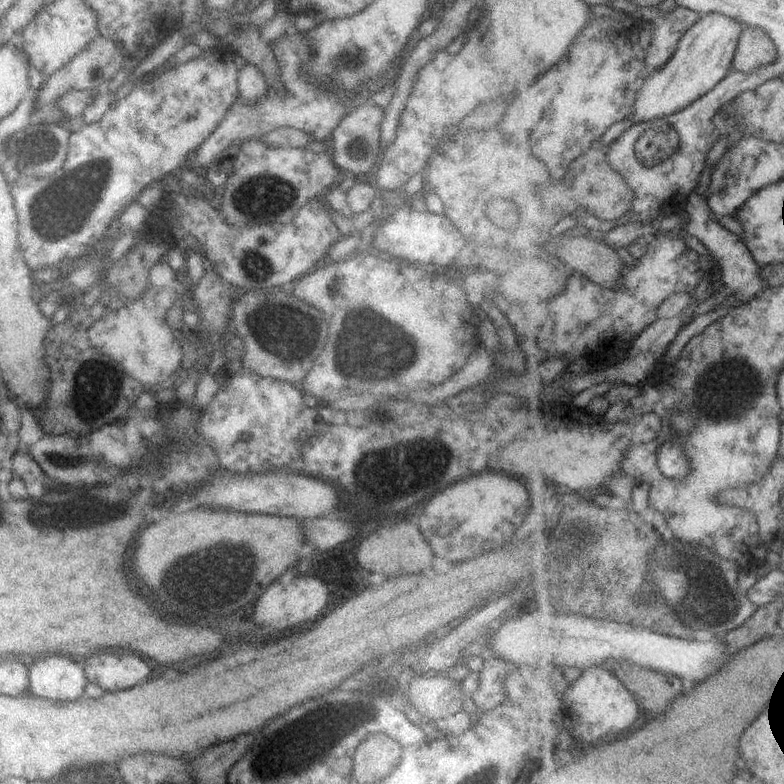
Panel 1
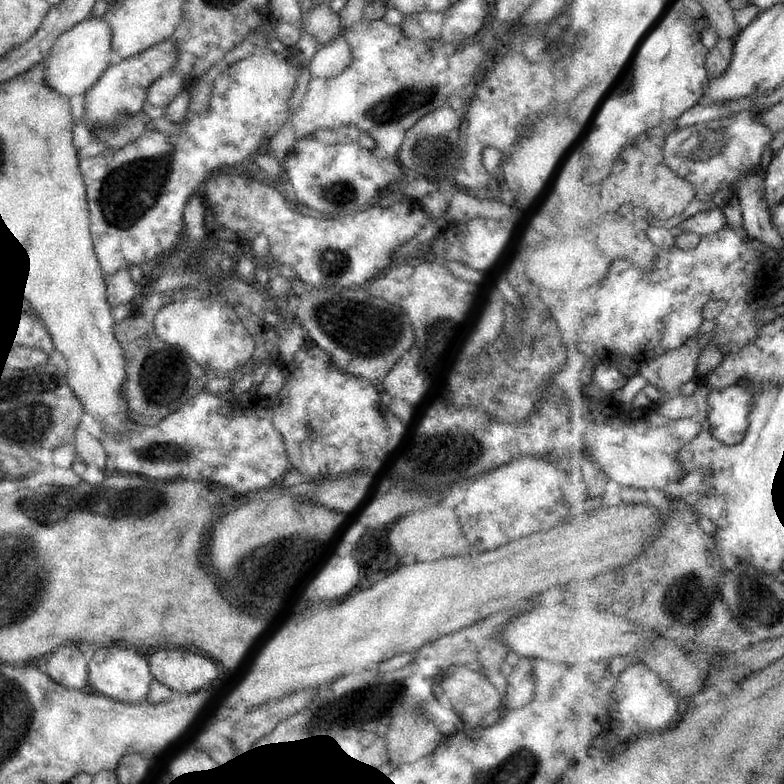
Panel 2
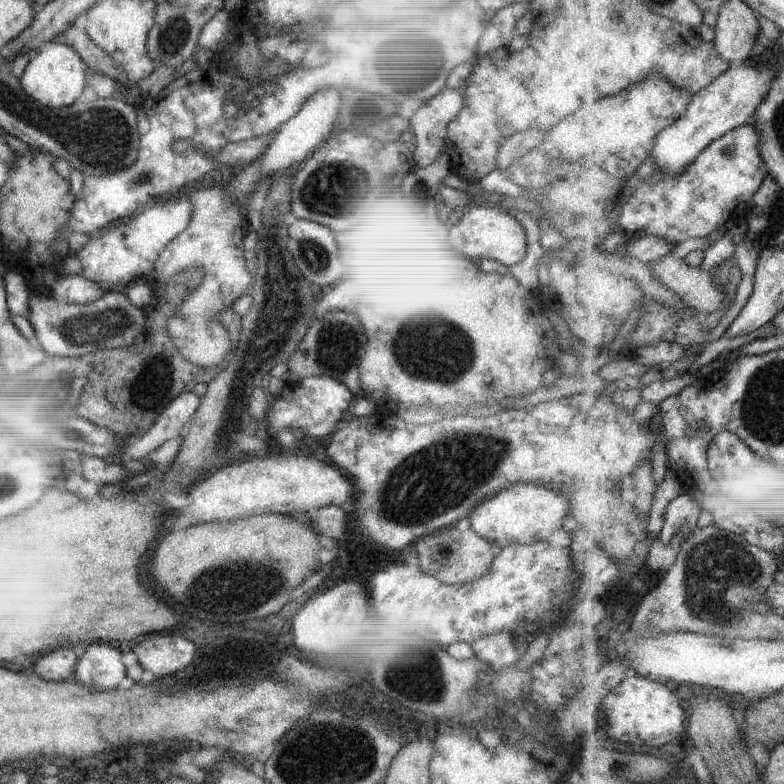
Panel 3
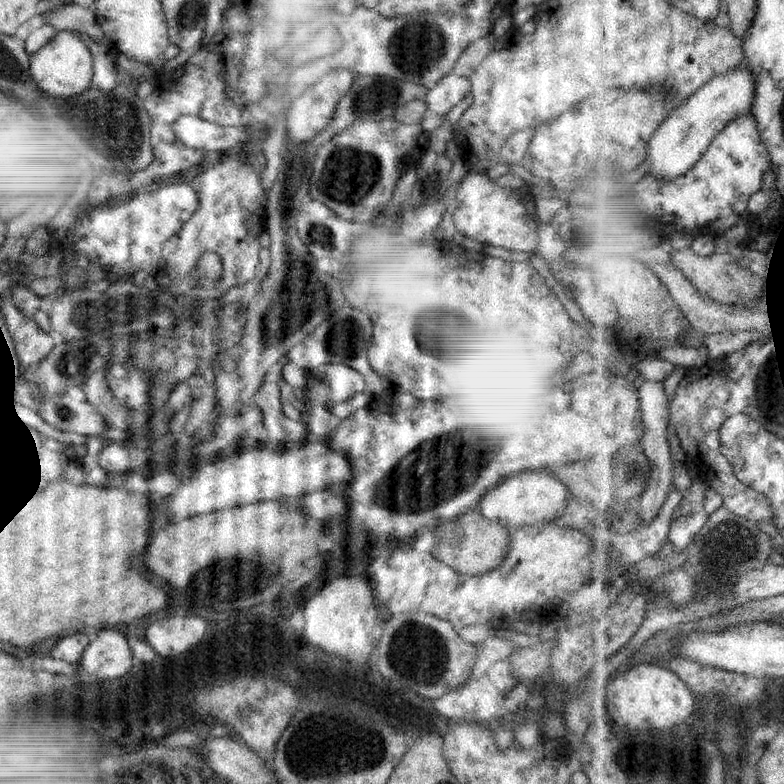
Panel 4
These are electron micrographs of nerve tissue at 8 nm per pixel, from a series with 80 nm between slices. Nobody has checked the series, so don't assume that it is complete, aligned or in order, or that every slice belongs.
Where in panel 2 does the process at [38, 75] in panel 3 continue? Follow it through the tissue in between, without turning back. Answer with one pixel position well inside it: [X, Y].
[76, 61]

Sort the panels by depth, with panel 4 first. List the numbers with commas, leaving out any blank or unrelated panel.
4, 3, 1, 2

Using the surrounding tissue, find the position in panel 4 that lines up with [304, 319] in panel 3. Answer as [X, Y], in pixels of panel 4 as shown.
[315, 303]

